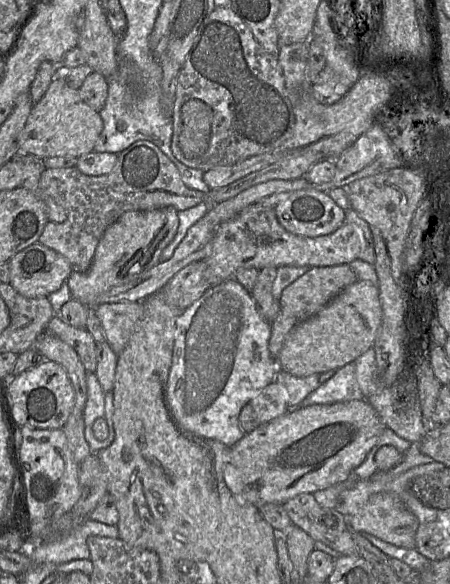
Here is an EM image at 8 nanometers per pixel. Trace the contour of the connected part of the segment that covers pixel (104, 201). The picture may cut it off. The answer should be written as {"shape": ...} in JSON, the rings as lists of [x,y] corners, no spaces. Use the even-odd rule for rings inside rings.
{"shape":[[[138,140],[121,151],[113,170],[105,175],[88,176],[76,166],[45,168],[39,180],[37,196],[44,205],[51,200],[66,212],[63,223],[47,222],[39,242],[63,255],[72,271],[80,273],[90,268],[102,235],[123,213],[164,207],[183,211],[207,198],[202,192],[186,186],[175,164],[148,140]]]}

